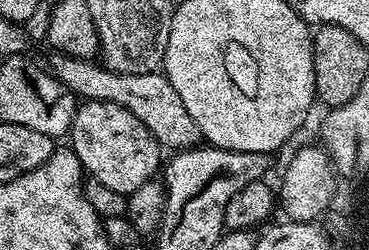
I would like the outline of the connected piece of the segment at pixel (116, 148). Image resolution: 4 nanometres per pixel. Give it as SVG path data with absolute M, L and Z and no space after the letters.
M85 101L83 104L77 105L76 114L72 117L71 138L70 148L78 156L81 167L87 173L89 170L92 173L89 175L95 181L106 184L106 188L125 196L142 188L142 184L153 181L162 166L162 158L160 162L162 147L156 137L148 131L146 124L142 124L142 120L138 120L138 116L130 116L130 112L126 112L126 108L122 108L118 104Z

